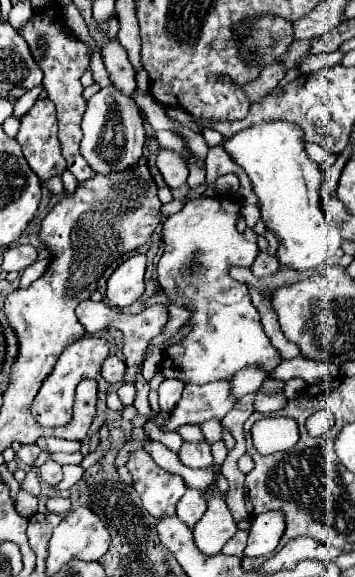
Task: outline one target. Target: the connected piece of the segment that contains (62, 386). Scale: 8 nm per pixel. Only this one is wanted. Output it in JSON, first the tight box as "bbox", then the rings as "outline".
{"bbox":[31,335,111,427],"outline":[[[85,335],[61,353],[61,357],[53,369],[53,375],[49,375],[49,379],[45,379],[41,391],[37,393],[37,399],[31,405],[31,413],[41,427],[63,427],[71,421],[75,387],[81,379],[95,379],[99,383],[99,391],[107,393],[109,383],[101,377],[101,365],[109,357],[109,349],[111,349],[111,345],[107,339]]]}

